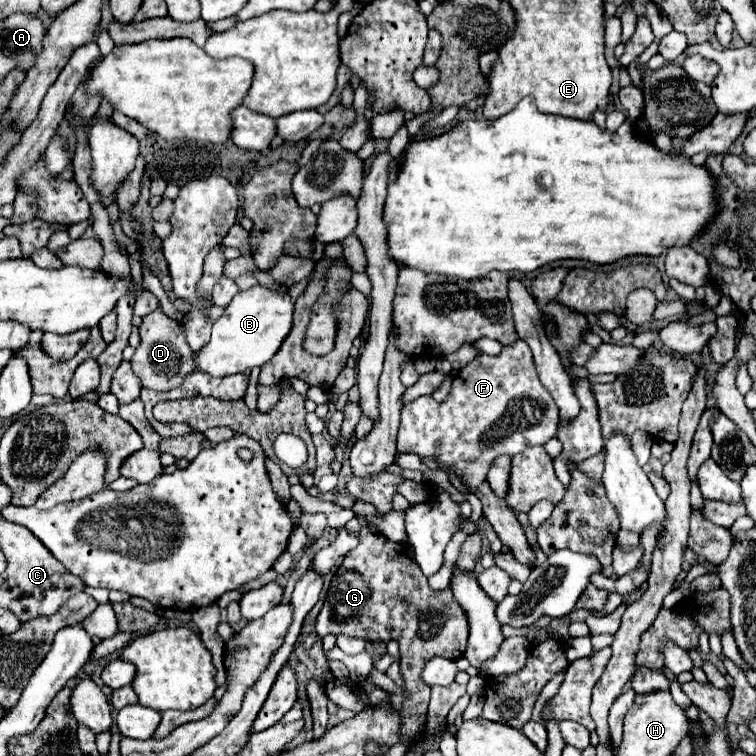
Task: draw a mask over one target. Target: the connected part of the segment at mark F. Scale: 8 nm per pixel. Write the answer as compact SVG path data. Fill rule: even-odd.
M518 339L514 345L504 347L496 357L480 355L462 367L452 381L452 393L444 403L426 395L404 405L398 429L398 451L436 457L446 471L454 465L460 479L470 487L476 487L486 479L492 461L498 455L512 457L528 445L544 445L556 435L556 429L556 403L538 379L528 343ZM466 443L486 445L474 459L470 459Z

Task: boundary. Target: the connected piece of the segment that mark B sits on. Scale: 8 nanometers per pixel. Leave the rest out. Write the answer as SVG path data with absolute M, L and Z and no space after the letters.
M276 283L278 289L268 285L256 285L248 291L238 291L232 303L224 309L222 317L212 327L210 343L198 351L196 365L214 377L244 373L252 367L262 367L280 349L284 337L292 329L294 301L290 297L290 285Z

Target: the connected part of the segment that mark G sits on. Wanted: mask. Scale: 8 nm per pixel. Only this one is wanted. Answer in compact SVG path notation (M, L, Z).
M362 517L360 521L360 543L344 557L340 569L332 577L328 597L316 621L316 633L320 637L328 633L342 633L350 637L364 637L366 641L396 639L400 643L400 669L404 675L406 695L393 694L390 700L402 717L400 733L404 733L404 737L416 737L416 733L424 727L430 701L430 687L422 681L420 673L426 661L436 655L452 661L464 655L468 621L460 605L456 605L450 587L444 591L430 589L428 579L420 573L408 543L394 543L384 535L370 533L366 521Z

